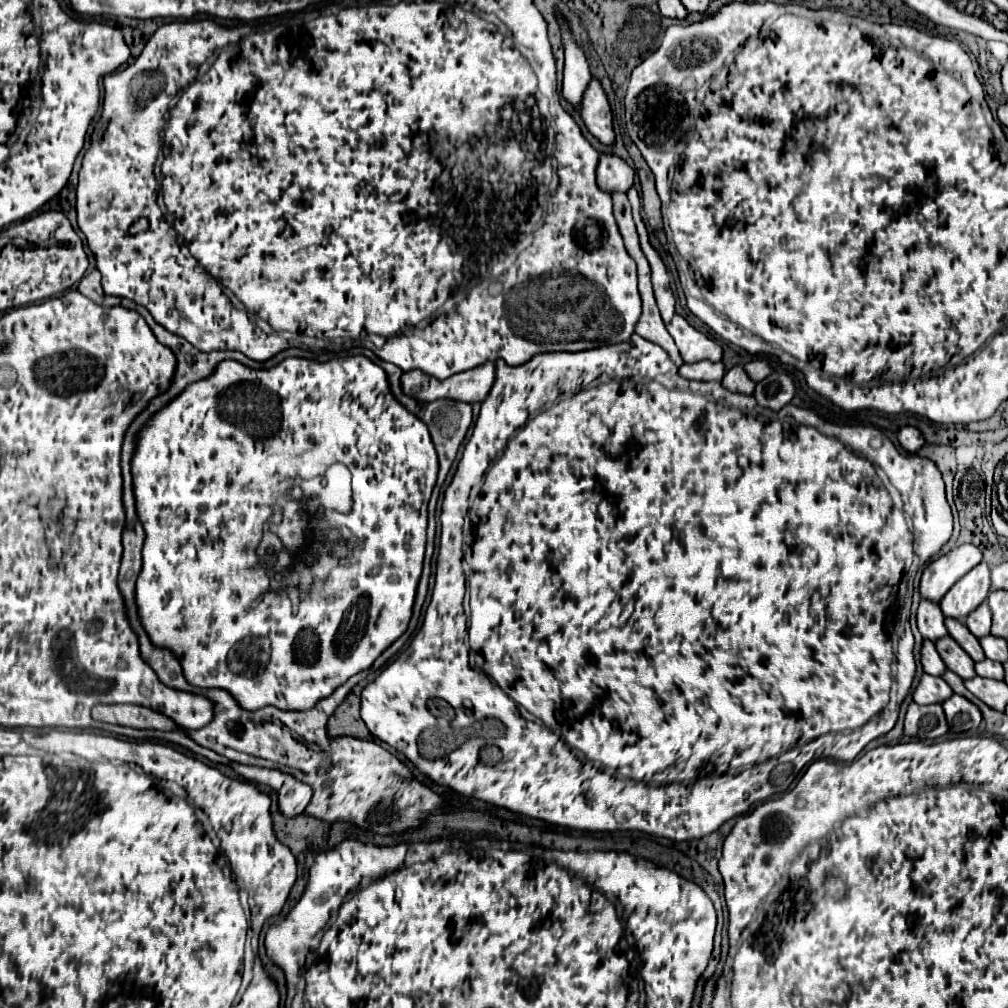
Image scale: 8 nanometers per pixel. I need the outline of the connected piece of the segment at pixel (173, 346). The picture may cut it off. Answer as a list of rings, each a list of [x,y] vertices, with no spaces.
[[[148,316],[148,318],[144,318],[144,320],[146,320],[146,322],[148,322],[148,326],[152,328],[152,332],[154,332],[154,336],[158,338],[158,342],[160,342],[160,344],[164,344],[164,346],[168,346],[168,348],[174,352],[174,356],[176,356],[176,372],[174,372],[174,378],[172,378],[170,388],[168,388],[164,394],[154,396],[154,398],[148,402],[148,406],[146,406],[146,408],[144,408],[144,410],[136,416],[136,420],[130,424],[130,428],[128,428],[126,436],[124,436],[122,450],[134,450],[134,436],[136,436],[136,432],[140,430],[138,426],[142,426],[142,424],[148,420],[148,416],[152,416],[152,412],[158,412],[160,408],[164,408],[164,404],[168,404],[168,400],[172,400],[172,396],[178,396],[178,394],[182,392],[182,388],[186,388],[188,384],[192,384],[192,382],[196,382],[196,380],[200,380],[200,378],[208,376],[208,374],[216,368],[216,364],[218,364],[220,360],[230,358],[230,360],[240,360],[242,364],[250,366],[250,368],[264,368],[264,362],[254,362],[254,360],[248,360],[248,358],[246,358],[244,354],[240,354],[240,352],[230,352],[230,350],[214,350],[214,352],[206,352],[206,354],[204,354],[204,352],[196,350],[190,342],[186,342],[182,336],[172,334],[172,332],[168,332],[166,328],[162,328],[160,324],[156,324],[152,316]]]

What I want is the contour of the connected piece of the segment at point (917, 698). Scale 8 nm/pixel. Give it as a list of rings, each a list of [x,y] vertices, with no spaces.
[[[924,674],[914,690],[914,702],[920,706],[926,704],[942,704],[944,700],[948,700],[952,696],[952,688],[938,676],[928,676]]]

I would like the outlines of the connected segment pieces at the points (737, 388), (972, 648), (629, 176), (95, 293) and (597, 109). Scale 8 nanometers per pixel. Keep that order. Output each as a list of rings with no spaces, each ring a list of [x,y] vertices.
[[[734,366],[724,374],[722,380],[724,388],[728,388],[730,392],[740,392],[740,394],[752,394],[754,392],[754,382],[748,378],[748,374],[744,372],[742,366]]]
[[[946,620],[946,628],[948,628],[948,634],[966,650],[966,654],[974,660],[974,662],[980,662],[984,660],[984,652],[976,640],[976,636],[972,636],[972,632],[966,628],[966,624],[958,622],[958,620]]]
[[[602,154],[598,162],[598,186],[608,192],[628,192],[634,184],[634,170],[618,156]]]
[[[90,272],[88,276],[84,276],[82,282],[78,284],[78,290],[84,296],[88,296],[90,300],[94,300],[96,304],[100,304],[100,306],[116,306],[116,304],[120,304],[120,306],[126,306],[126,308],[132,308],[132,310],[138,308],[134,302],[130,302],[126,298],[114,298],[114,296],[104,294],[100,278],[98,278],[98,272]]]
[[[592,80],[588,86],[582,104],[582,120],[594,138],[598,138],[604,146],[614,146],[616,138],[612,128],[612,112],[598,80]]]

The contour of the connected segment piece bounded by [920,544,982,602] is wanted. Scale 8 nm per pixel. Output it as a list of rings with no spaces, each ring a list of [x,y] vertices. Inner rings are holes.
[[[962,544],[952,552],[936,558],[922,572],[920,578],[922,598],[940,602],[944,594],[980,562],[982,562],[982,552],[974,544]]]

